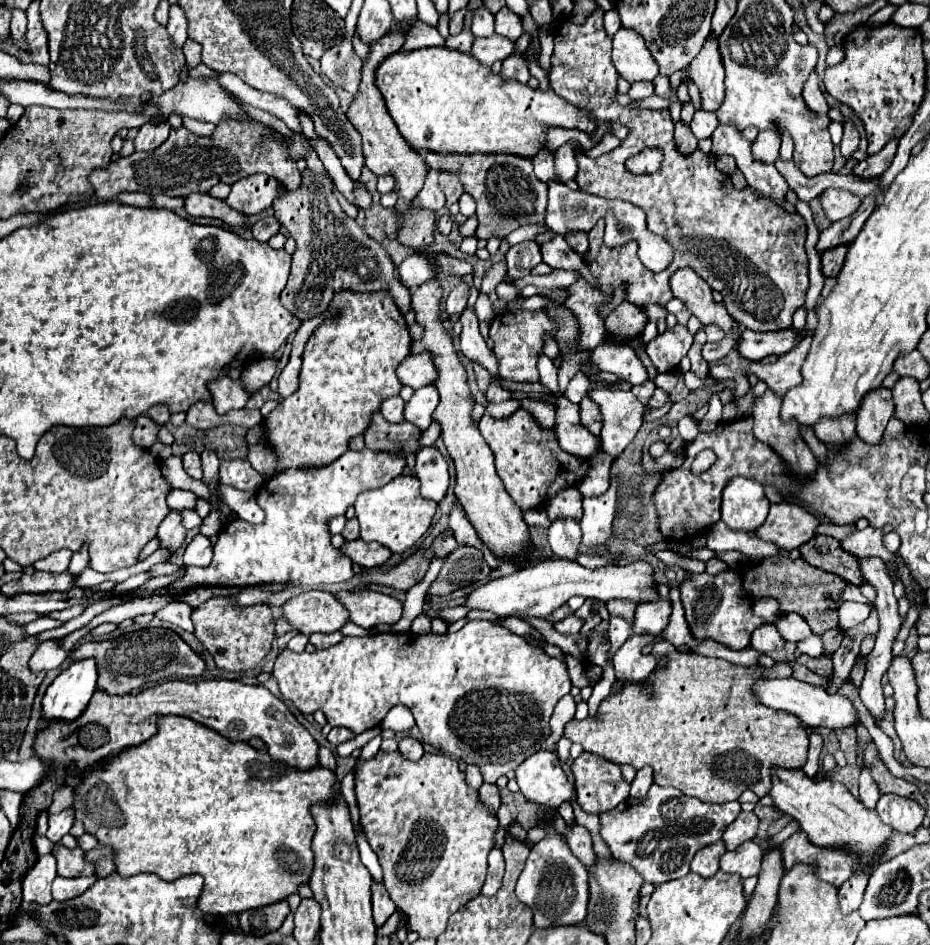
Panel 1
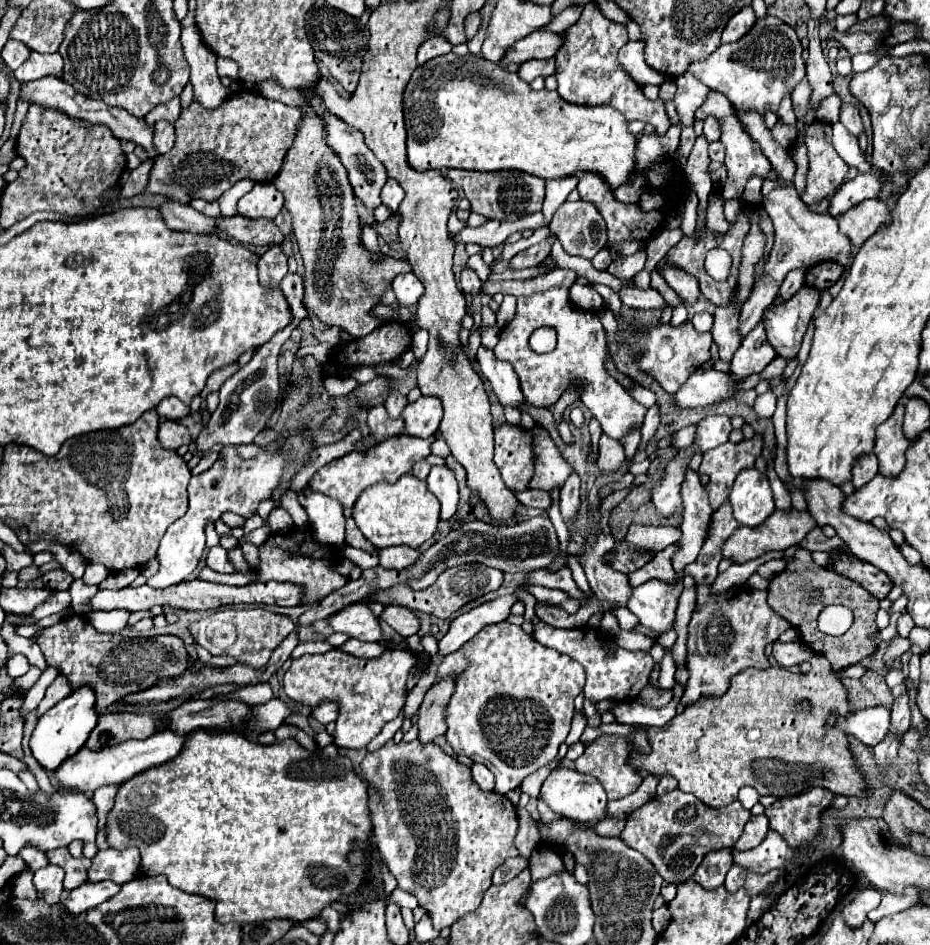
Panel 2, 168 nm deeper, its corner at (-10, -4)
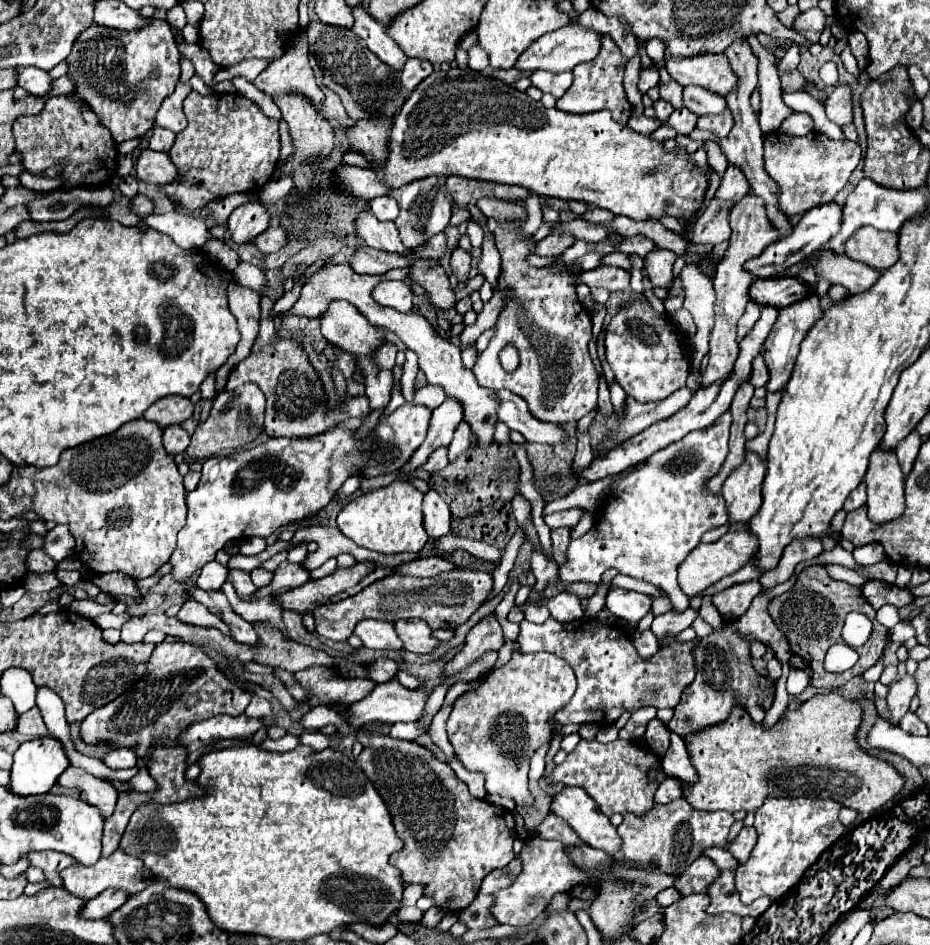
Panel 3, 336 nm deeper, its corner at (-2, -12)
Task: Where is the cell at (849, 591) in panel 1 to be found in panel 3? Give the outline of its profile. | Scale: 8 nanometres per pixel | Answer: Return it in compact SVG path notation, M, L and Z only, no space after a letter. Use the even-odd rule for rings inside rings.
M883 605L879 611L877 611L877 621L881 625L885 625L887 629L891 629L893 625L897 625L901 621L899 617L899 609L893 607L893 605Z

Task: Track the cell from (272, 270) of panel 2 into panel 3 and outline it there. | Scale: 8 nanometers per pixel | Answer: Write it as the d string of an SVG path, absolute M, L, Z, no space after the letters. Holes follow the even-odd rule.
M263 297L261 299L261 329L259 337L251 349L251 355L237 363L225 385L227 391L243 383L255 383L267 399L265 405L265 427L263 433L267 437L311 437L319 435L349 417L367 417L369 415L369 401L367 397L351 397L343 401L337 409L327 411L327 395L323 391L323 383L307 359L307 351L299 337L281 337L275 333L275 323L271 319L273 301ZM335 411L341 411L341 419L335 421Z

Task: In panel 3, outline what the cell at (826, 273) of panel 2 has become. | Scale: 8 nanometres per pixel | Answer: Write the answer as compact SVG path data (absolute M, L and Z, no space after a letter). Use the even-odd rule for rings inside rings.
M783 277L783 281L753 281L749 287L749 299L757 305L769 305L783 309L807 297L807 289L795 277Z

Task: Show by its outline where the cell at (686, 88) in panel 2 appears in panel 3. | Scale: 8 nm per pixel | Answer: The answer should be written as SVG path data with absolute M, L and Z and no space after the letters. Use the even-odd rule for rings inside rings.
M695 85L683 87L683 101L685 107L697 115L721 113L727 107L727 101L719 93L707 93L707 89Z

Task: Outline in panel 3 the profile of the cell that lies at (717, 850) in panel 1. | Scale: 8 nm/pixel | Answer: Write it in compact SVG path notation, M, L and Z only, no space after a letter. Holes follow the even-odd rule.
M697 857L679 877L679 881L675 881L675 889L681 895L693 895L693 893L705 893L707 885L711 885L711 881L719 875L717 865L709 859L709 857Z

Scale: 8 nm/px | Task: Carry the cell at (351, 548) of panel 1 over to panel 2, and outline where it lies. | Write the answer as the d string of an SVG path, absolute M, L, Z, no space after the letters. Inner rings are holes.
M397 545L397 547L379 549L377 557L379 557L379 565L385 569L405 569L417 561L419 551L407 545Z

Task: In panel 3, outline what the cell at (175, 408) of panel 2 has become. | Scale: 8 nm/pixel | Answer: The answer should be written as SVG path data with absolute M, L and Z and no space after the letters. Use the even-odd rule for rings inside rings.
M163 397L143 413L143 419L153 421L165 429L169 425L187 421L193 415L193 409L195 405L187 397Z

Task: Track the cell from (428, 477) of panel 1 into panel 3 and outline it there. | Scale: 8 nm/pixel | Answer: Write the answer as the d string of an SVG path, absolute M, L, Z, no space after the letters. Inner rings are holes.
M431 489L423 501L423 525L429 537L439 539L451 531L451 511L449 505Z

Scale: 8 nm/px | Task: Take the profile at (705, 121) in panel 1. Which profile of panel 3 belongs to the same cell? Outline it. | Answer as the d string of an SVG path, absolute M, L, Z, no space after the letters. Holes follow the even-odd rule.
M725 109L717 115L701 115L697 121L697 129L715 131L719 137L727 137L727 133L731 131L731 111Z

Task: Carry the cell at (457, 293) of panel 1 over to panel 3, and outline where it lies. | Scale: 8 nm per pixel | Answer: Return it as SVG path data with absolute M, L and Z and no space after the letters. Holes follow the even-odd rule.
M455 247L451 251L451 269L457 275L457 279L461 283L465 283L467 281L467 273L471 269L471 255L467 251L463 251L461 247Z

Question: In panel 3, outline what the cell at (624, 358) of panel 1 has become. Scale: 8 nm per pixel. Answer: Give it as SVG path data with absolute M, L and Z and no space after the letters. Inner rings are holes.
M481 197L477 203L479 211L485 217L493 217L499 223L507 221L519 221L519 227L515 229L503 229L497 227L493 231L495 235L495 245L501 253L501 273L497 279L495 289L505 289L505 305L503 311L497 317L495 323L495 335L489 341L489 347L477 357L477 363L473 365L473 373L477 377L477 383L487 389L509 389L523 397L529 405L529 411L533 417L539 421L549 421L549 423L571 423L579 421L585 417L589 411L597 407L597 387L599 387L599 373L589 357L589 341L593 337L593 323L589 317L589 311L579 303L577 293L575 293L575 283L573 275L569 271L561 271L557 267L531 267L527 263L527 257L535 253L535 241L533 235L521 237L521 225L527 221L527 209L519 201L505 201L505 199L495 199L495 197ZM507 343L513 343L519 349L521 363L513 373L507 373L501 363L499 363L499 351Z

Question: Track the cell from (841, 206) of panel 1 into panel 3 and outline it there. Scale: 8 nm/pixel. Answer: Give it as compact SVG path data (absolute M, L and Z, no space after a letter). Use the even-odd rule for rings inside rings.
M863 227L859 233L855 233L855 237L851 237L851 241L847 241L845 249L851 259L883 271L895 265L895 261L899 259L897 239L897 233Z

